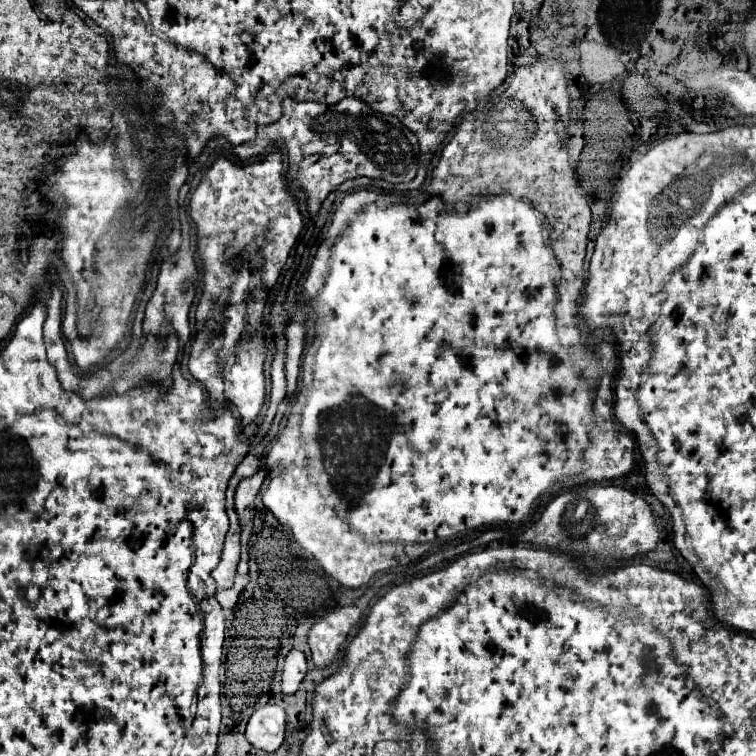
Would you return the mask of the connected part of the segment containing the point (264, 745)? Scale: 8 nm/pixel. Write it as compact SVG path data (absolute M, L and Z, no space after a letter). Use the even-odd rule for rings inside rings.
M264 705L254 711L246 727L246 739L260 751L274 753L284 743L286 711L278 705Z

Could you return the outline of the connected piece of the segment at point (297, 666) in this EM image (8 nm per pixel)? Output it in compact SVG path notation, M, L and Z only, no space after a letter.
M290 651L286 655L284 663L284 673L282 673L282 691L286 695L292 695L298 691L298 685L302 683L306 675L306 657L302 651Z

